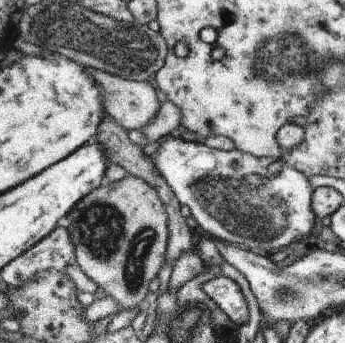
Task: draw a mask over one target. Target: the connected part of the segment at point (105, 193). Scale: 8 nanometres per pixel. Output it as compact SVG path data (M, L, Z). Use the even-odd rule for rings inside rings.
M126 174L121 180L108 186L100 185L87 194L67 215L70 220L67 230L76 247L75 261L90 280L121 305L122 311L134 310L136 304L140 304L148 294L148 284L160 270L154 258L162 258L164 262L166 244L169 244L169 226L166 226L166 218L169 216L166 216L165 204L160 199L157 190L145 179Z

